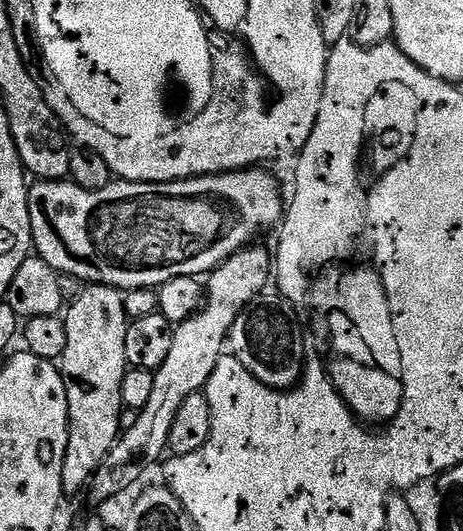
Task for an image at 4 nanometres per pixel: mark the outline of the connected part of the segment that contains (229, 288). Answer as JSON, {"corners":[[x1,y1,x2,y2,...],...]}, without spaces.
{"corners":[[258,247,242,249,209,273,202,307,184,323,175,327,172,351,168,353,164,366,153,372,152,395,149,396,148,402,144,407,137,409,135,416,138,417,131,424,129,421,128,427,119,435,112,450,90,481,88,493,90,492,92,503,102,504,105,500,128,491,158,459,161,461,167,455,172,422,176,422,176,413,179,412,180,406,184,406,184,398,205,389,208,378,212,378,212,370,216,370,216,362,224,354,228,334,236,318,263,295,262,287,269,280,271,283,271,253,269,256,264,249]]}

